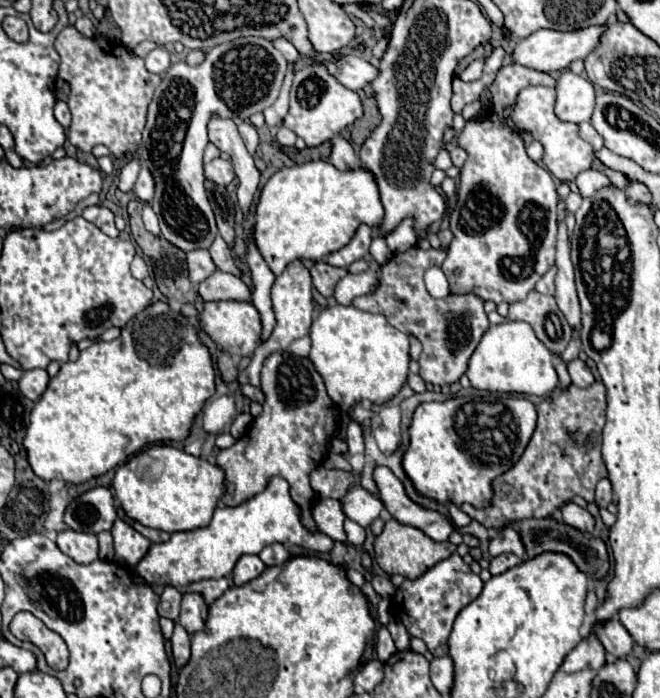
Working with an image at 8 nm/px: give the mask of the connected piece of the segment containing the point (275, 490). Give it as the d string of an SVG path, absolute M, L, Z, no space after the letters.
M272 477L264 491L250 497L242 505L216 507L212 521L206 527L186 533L172 533L166 543L152 545L136 569L150 585L188 587L190 583L202 579L228 577L238 557L246 553L258 555L270 543L292 543L310 551L330 553L334 549L334 541L322 531L310 531L304 527L300 515L298 505L290 497L288 483L282 477Z

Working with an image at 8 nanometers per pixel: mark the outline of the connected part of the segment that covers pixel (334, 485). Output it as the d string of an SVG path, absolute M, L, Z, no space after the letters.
M320 465L310 473L310 485L318 497L342 499L346 493L346 487L350 489L350 485L352 485L352 475L348 475L344 471L326 469Z

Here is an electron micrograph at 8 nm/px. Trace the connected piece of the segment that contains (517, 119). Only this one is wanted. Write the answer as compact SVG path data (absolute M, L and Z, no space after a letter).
M526 87L518 95L518 103L512 111L512 119L520 131L530 131L534 139L544 145L544 165L560 181L574 181L580 171L590 169L592 147L578 135L578 125L562 123L554 115L554 87Z

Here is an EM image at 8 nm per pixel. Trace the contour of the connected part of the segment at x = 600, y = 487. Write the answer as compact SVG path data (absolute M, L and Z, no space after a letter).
M602 479L598 485L596 485L596 505L598 507L608 507L608 503L612 501L612 485L608 479Z

